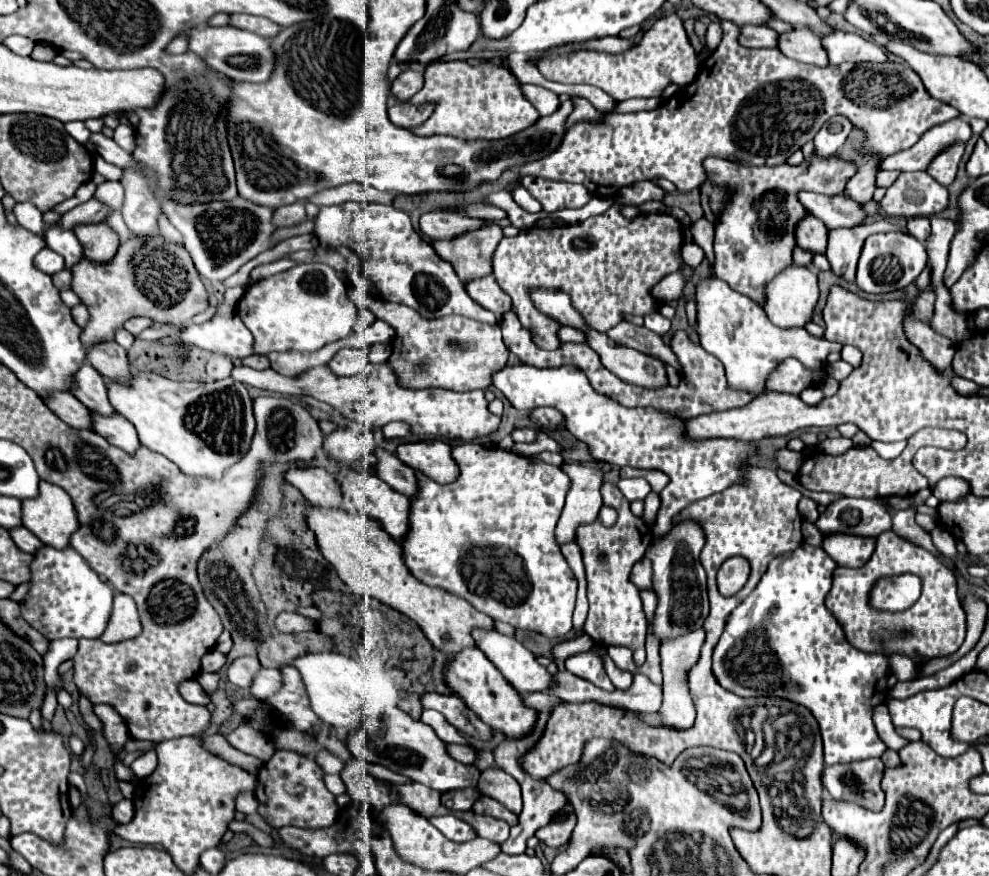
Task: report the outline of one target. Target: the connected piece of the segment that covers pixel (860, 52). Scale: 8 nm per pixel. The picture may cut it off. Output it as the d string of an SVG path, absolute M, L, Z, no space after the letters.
M833 31L827 35L821 35L821 45L829 57L829 65L841 65L845 61L853 61L853 63L887 61L883 47L879 47L873 41L867 41L855 33Z

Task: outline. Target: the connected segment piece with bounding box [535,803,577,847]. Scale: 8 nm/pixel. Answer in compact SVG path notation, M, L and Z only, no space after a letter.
M565 803L561 807L561 815L555 821L547 823L545 827L537 829L535 837L541 843L545 843L547 847L563 847L569 843L575 825L577 825L577 815L575 815L571 803Z

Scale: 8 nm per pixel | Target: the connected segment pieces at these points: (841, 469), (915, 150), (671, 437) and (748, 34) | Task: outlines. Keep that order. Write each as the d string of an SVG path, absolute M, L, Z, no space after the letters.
M925 427L925 429L919 429L913 437L909 437L907 447L895 459L883 459L871 447L851 447L843 455L827 455L827 453L815 451L809 457L805 457L805 463L799 471L799 483L811 491L827 491L843 497L865 497L865 499L885 499L891 495L909 497L929 485L927 479L911 463L917 449L925 445L943 447L943 449L961 449L965 447L965 441L967 437L959 431Z
M961 117L957 121L949 121L945 125L937 125L929 129L929 133L925 133L925 137L921 137L921 141L917 141L913 147L899 151L887 159L881 159L879 169L881 171L885 169L887 171L923 171L925 165L929 165L929 161L933 161L933 157L941 149L945 149L949 141L953 141L953 137L957 137L957 141L968 141L971 138L971 127Z
M513 365L513 367L505 367L503 371L493 375L493 385L511 401L511 405L515 409L521 411L531 411L537 407L553 407L557 409L563 419L565 419L565 427L567 431L583 441L589 447L589 453L595 461L601 463L611 463L611 465L619 465L619 467L635 467L635 469L657 469L663 471L669 477L667 487L661 491L661 511L659 511L659 525L665 525L665 531L655 531L657 537L663 537L663 533L669 533L669 529L673 527L673 519L691 503L705 499L713 493L719 493L723 489L729 489L731 485L745 485L745 471L743 467L749 463L749 459L753 455L757 455L757 447L751 441L739 441L739 439L689 439L685 429L687 429L687 421L659 411L659 409L629 409L619 405L617 401L613 401L607 395L597 393L591 385L587 375L573 367L573 365L561 365L561 367L533 367L533 365Z
M741 25L739 27L739 43L743 47L777 47L777 37L779 33L763 25Z

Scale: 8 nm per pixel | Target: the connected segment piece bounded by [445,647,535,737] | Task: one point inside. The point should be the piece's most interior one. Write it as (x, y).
(469, 674)

